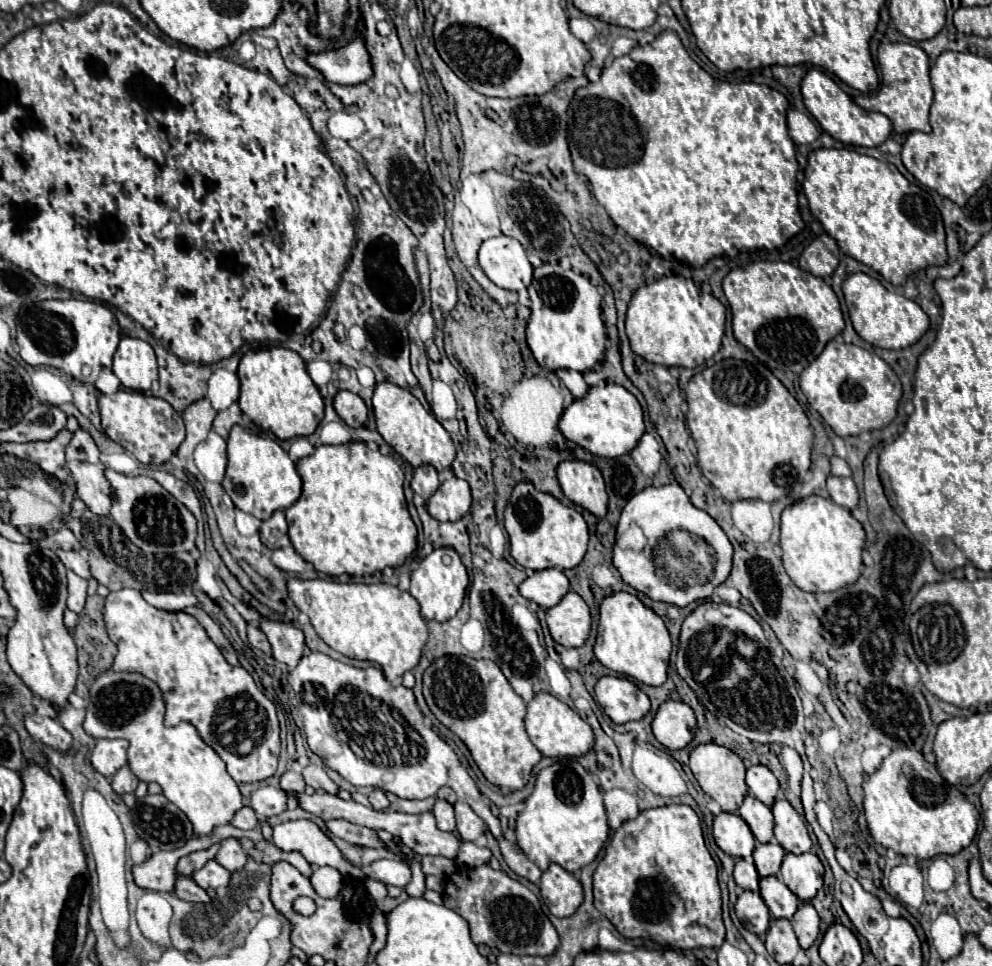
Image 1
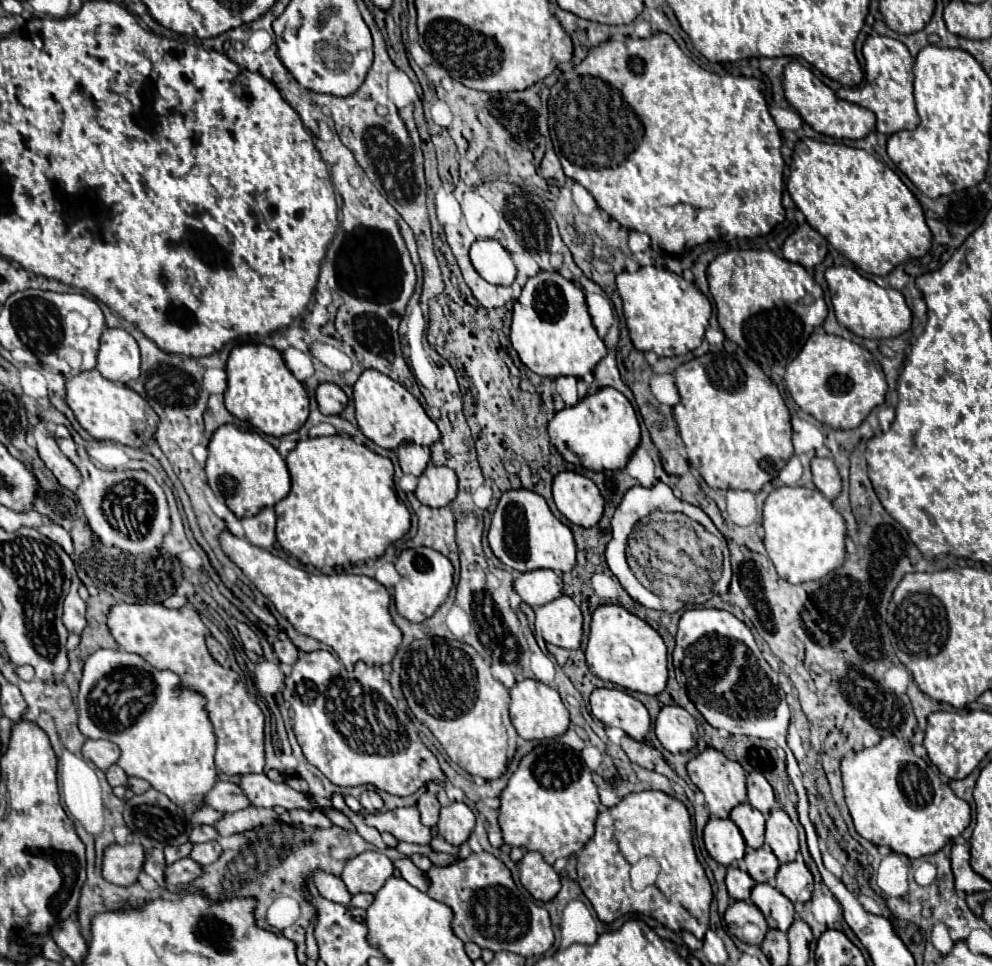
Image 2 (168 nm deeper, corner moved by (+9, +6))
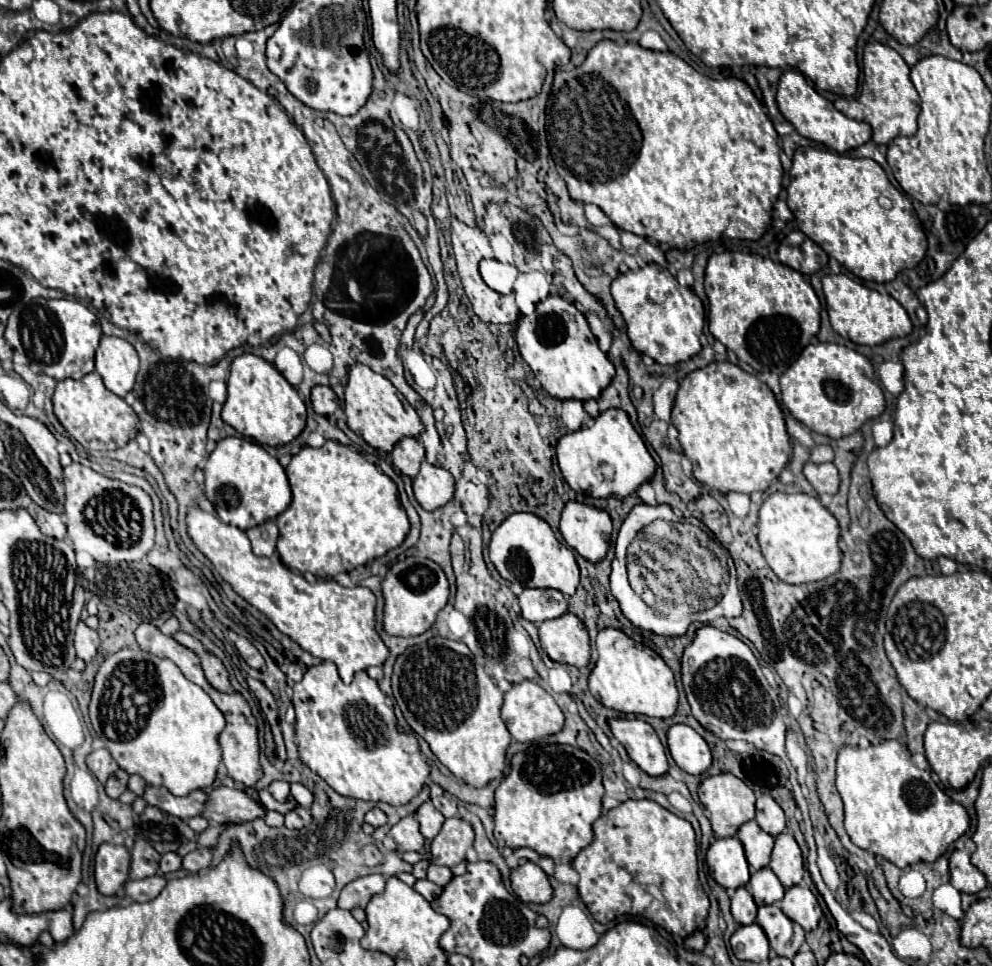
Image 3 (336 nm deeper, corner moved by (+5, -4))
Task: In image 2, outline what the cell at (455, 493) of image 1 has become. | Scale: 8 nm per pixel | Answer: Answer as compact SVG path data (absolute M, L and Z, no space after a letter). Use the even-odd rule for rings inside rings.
M427 467L415 495L427 507L445 507L457 497L457 475L449 467Z

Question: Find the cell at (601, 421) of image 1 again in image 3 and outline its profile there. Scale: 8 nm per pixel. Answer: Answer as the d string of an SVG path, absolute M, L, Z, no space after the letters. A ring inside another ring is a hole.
M607 409L591 427L563 435L557 443L557 459L567 485L575 493L597 499L623 499L633 495L639 485L653 479L657 467L627 413L621 409Z

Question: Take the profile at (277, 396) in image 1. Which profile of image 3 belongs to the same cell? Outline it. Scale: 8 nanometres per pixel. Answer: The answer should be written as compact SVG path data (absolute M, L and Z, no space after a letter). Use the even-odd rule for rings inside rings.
M245 353L233 359L231 375L227 379L227 401L223 405L221 417L231 425L239 435L255 439L259 445L285 445L293 441L305 427L305 403L287 383L287 379L265 359Z

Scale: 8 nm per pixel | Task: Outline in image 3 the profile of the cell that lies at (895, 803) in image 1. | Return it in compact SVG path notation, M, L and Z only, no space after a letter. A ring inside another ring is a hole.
M883 741L867 749L843 745L837 755L837 791L845 803L845 829L851 841L905 869L919 861L935 861L969 829L963 805L951 801L927 771L921 771L899 741Z

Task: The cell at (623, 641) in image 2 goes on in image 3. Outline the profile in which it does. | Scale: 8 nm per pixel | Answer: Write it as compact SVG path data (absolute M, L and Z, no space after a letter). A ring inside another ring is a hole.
M609 627L599 631L597 651L599 659L589 675L589 691L601 705L625 715L647 715L657 719L675 715L679 701L675 677L653 649L635 643L623 631Z

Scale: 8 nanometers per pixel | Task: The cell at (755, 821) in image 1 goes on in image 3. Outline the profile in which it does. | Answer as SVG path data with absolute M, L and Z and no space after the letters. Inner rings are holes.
M747 821L739 827L737 837L743 843L745 857L747 857L747 863L751 865L751 869L759 871L769 865L773 843L775 843L769 833L765 833L755 821Z

